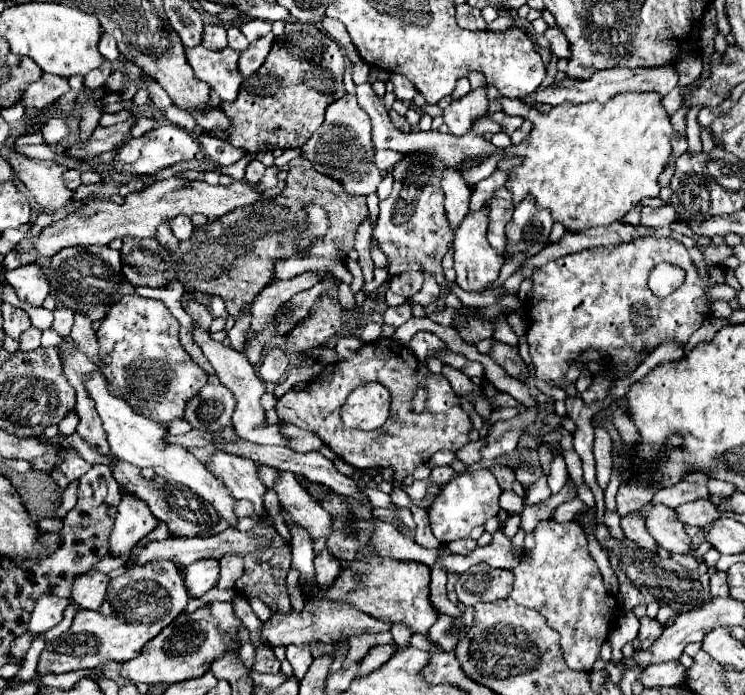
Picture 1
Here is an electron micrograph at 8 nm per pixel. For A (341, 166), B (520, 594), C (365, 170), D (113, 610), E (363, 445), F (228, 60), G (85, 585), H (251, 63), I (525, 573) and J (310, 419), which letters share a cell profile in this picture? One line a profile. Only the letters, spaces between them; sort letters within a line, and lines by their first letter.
A C
B I
D
E J
F
G
H

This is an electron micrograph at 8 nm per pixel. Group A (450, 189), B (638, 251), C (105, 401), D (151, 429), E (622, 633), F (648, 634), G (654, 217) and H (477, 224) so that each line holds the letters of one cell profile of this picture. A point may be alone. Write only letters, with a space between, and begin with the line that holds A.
A
B
C D
E
F
G
H

